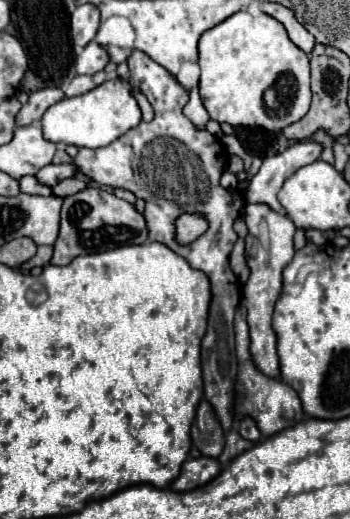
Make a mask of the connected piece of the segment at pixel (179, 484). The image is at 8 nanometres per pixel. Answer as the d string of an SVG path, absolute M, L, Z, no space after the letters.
M202 456L196 460L188 460L182 464L182 472L174 480L172 490L194 490L214 480L218 472L220 472L220 462L216 458Z

